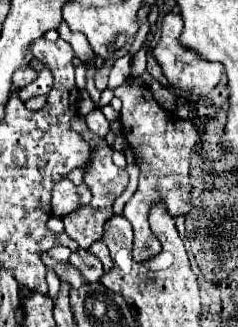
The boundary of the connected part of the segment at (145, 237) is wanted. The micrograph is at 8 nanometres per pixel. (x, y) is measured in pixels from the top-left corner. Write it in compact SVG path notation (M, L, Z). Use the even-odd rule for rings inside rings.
M132 76L112 90L122 100L120 122L122 134L134 148L134 158L140 168L140 182L136 194L124 206L124 216L134 228L132 258L144 262L160 252L160 242L148 226L148 212L154 200L164 200L172 216L186 216L190 212L190 152L198 142L198 130L192 120L180 120L174 112L164 110L152 96L148 86L138 84Z

